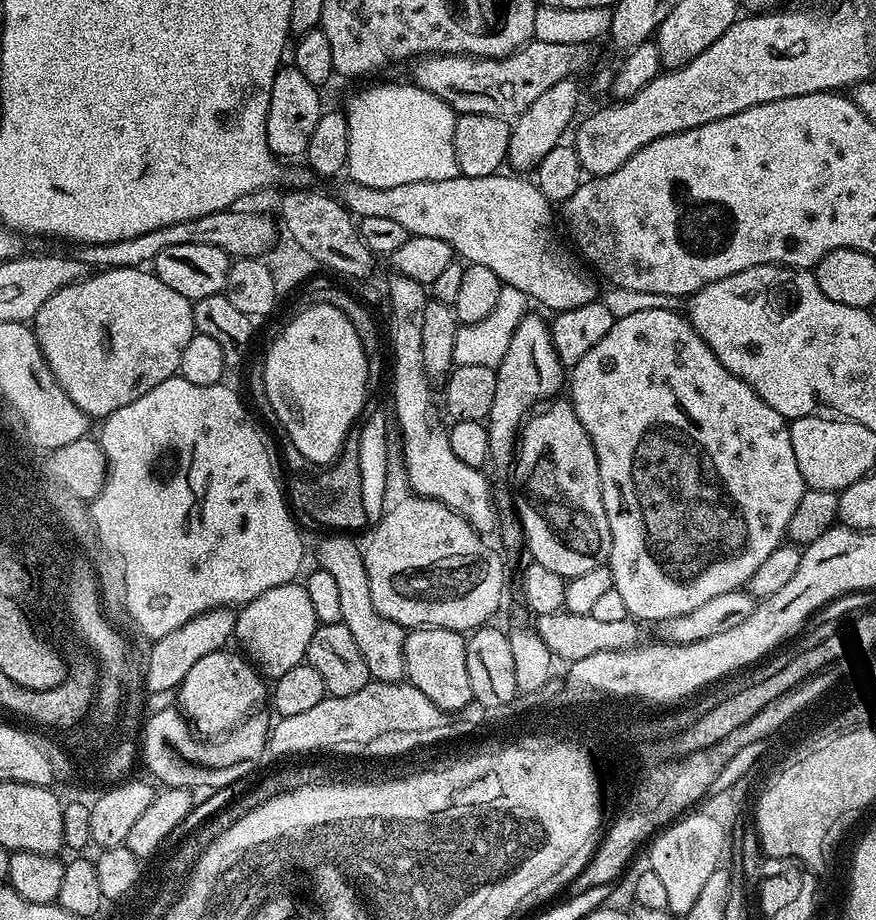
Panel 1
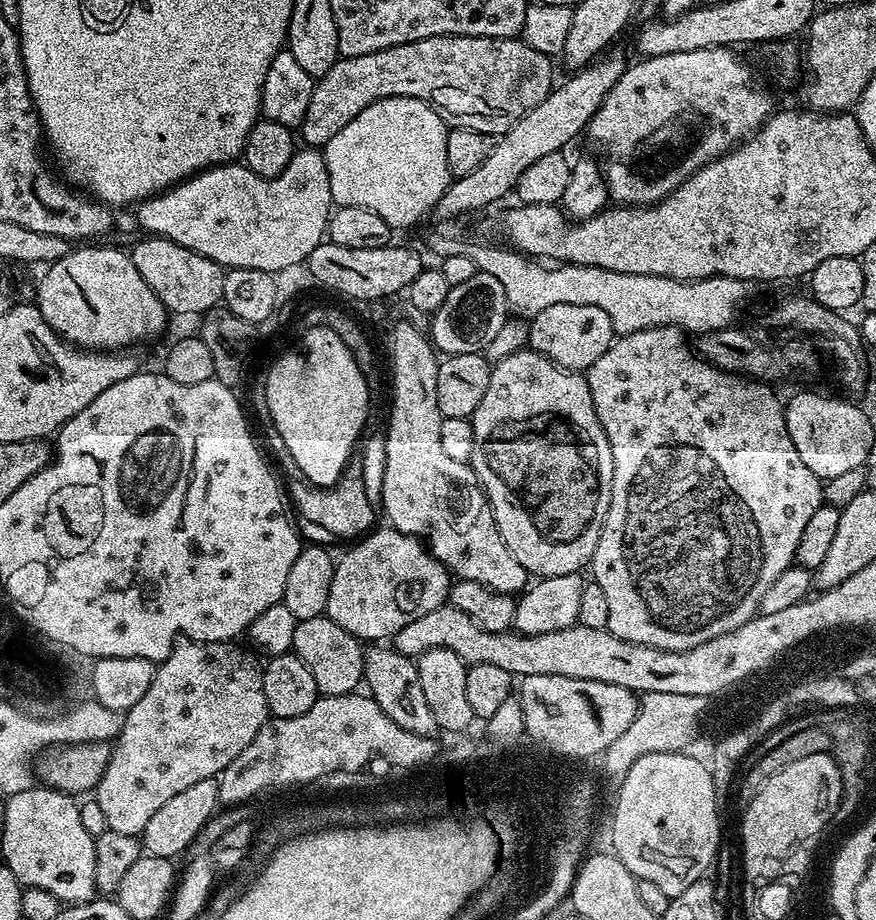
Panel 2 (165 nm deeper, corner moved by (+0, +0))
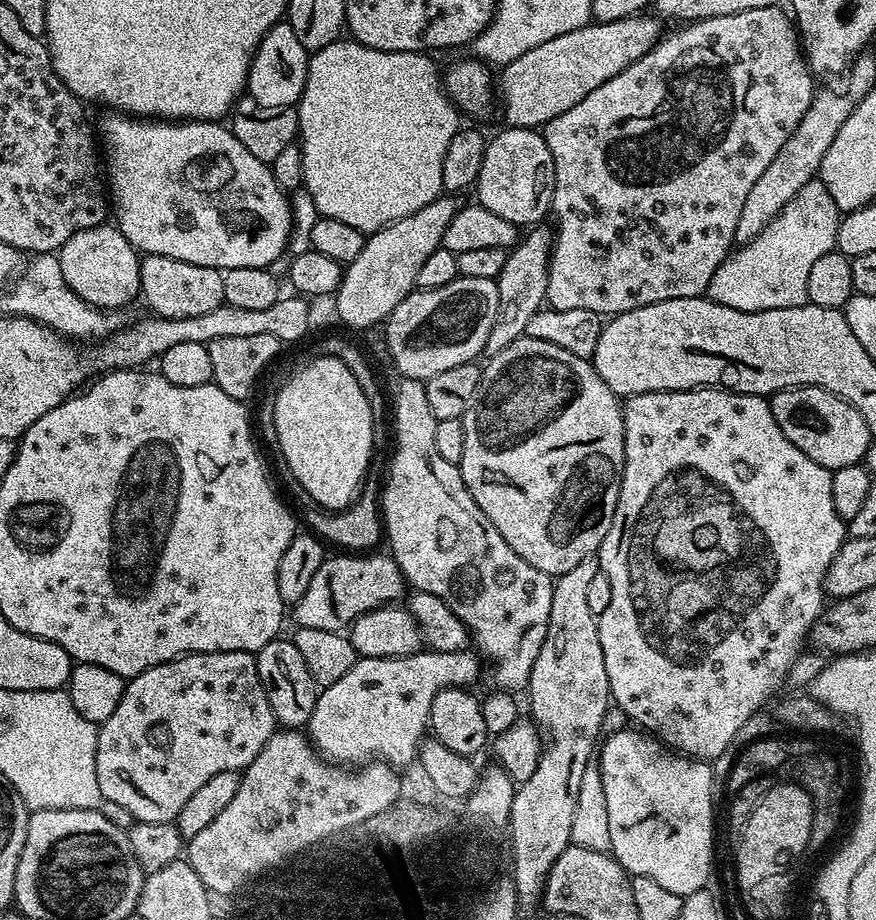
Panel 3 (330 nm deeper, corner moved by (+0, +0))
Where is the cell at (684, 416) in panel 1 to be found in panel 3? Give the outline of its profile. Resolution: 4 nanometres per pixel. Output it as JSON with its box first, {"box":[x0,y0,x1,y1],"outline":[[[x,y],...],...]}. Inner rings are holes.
{"box":[598,388,846,762],"outline":[[[691,388],[689,392],[647,392],[637,396],[629,396],[623,401],[622,407],[624,410],[624,473],[620,483],[618,506],[614,510],[610,530],[606,530],[606,538],[600,543],[598,553],[600,570],[606,574],[606,578],[610,578],[610,606],[606,606],[606,610],[598,618],[600,641],[602,642],[602,658],[606,658],[606,678],[610,682],[610,700],[627,719],[629,716],[636,723],[633,725],[639,726],[645,733],[651,734],[669,749],[685,756],[691,756],[694,760],[713,762],[718,759],[723,751],[732,747],[735,735],[741,729],[742,724],[751,715],[761,711],[765,707],[764,703],[780,687],[785,687],[788,671],[805,651],[804,640],[806,644],[813,626],[826,611],[826,603],[824,604],[824,600],[826,601],[824,575],[830,566],[830,562],[844,545],[846,522],[840,517],[838,510],[834,510],[834,494],[830,492],[832,472],[827,468],[818,466],[818,462],[814,462],[814,458],[806,458],[806,454],[802,454],[802,450],[798,450],[798,446],[794,446],[794,442],[790,442],[790,438],[786,438],[786,434],[782,434],[782,426],[778,426],[778,422],[772,413],[772,405],[765,397],[730,392],[727,388]]]}

